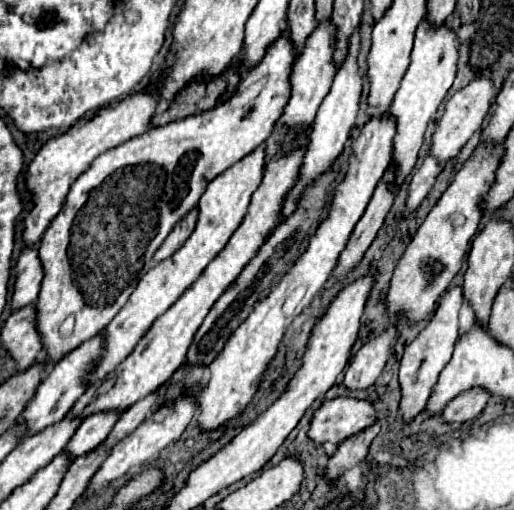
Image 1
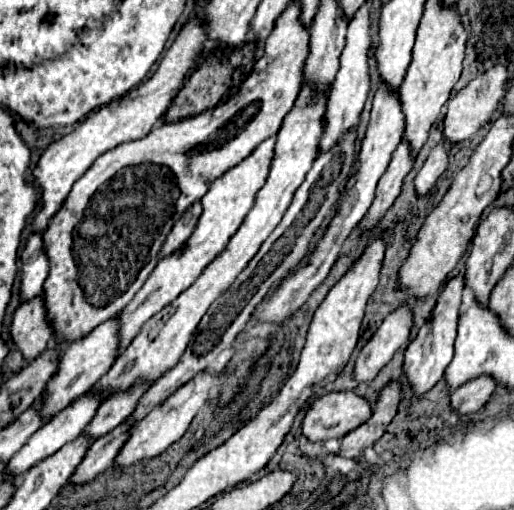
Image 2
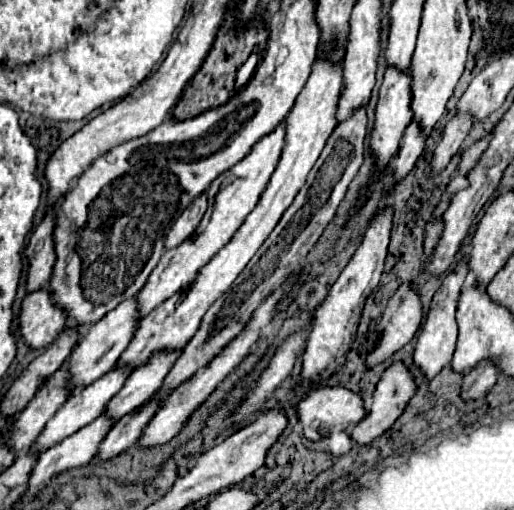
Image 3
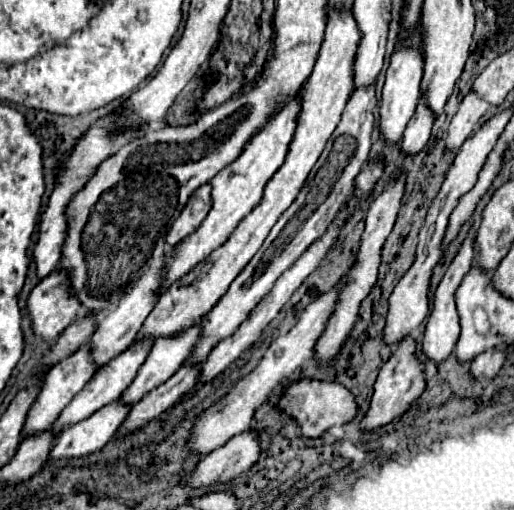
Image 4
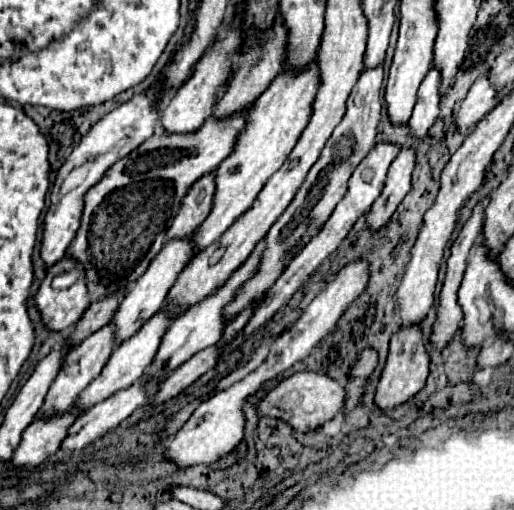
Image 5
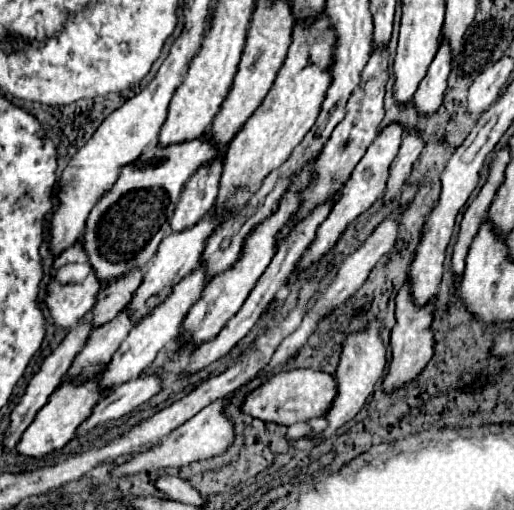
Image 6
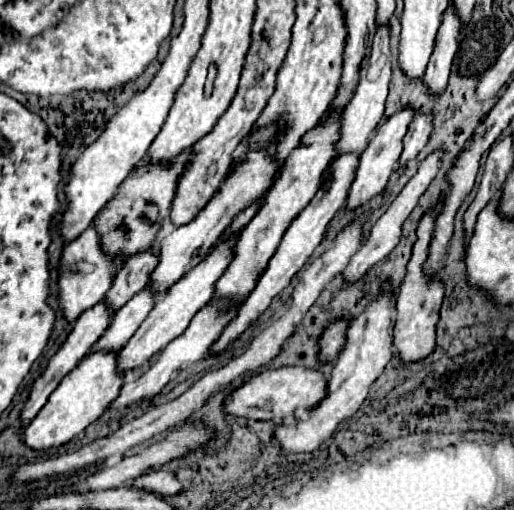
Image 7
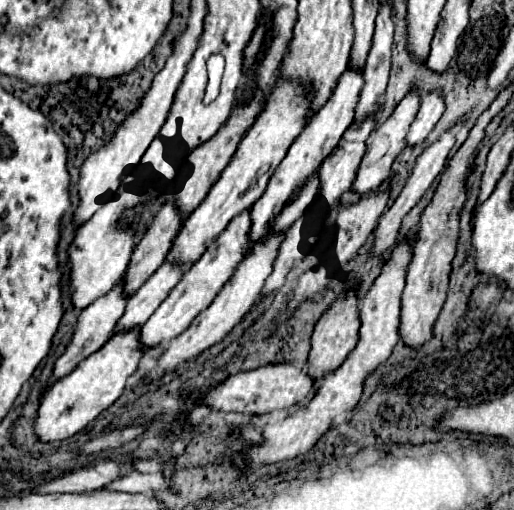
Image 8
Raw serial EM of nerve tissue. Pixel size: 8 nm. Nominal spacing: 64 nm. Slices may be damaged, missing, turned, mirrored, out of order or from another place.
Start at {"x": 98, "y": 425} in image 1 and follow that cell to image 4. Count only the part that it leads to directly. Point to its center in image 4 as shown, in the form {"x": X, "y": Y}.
{"x": 168, "y": 355}

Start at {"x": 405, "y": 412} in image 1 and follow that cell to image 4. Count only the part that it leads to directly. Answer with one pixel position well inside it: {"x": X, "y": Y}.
{"x": 442, "y": 332}

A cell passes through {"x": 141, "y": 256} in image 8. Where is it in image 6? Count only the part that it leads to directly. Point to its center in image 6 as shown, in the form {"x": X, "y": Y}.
{"x": 111, "y": 300}

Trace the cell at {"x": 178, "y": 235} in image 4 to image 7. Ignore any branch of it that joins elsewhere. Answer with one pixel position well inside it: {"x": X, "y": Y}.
{"x": 276, "y": 10}

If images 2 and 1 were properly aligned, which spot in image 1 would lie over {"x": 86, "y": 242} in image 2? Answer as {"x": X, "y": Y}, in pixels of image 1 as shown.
{"x": 86, "y": 242}

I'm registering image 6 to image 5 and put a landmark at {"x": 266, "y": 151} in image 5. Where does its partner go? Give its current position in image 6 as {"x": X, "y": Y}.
{"x": 266, "y": 151}

